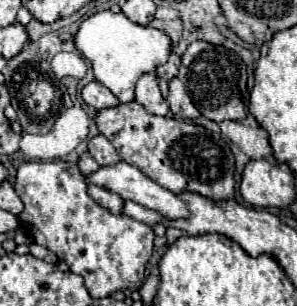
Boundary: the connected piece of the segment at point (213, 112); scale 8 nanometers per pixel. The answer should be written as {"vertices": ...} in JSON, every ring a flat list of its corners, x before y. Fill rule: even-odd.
{"vertices":[[204,40,192,42,180,64,178,78,184,82,194,106,206,116,208,120,222,122,222,120,238,120,246,118,246,64,238,54,224,46,214,46]]}

